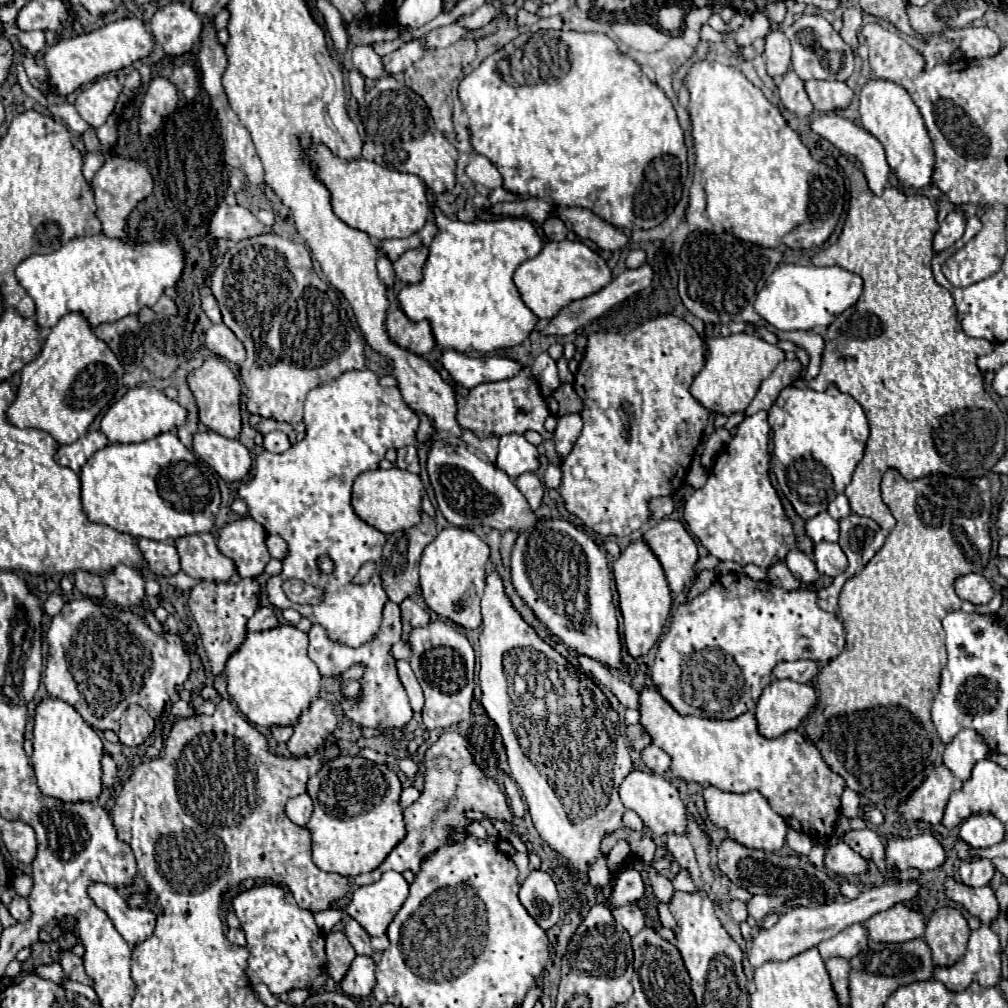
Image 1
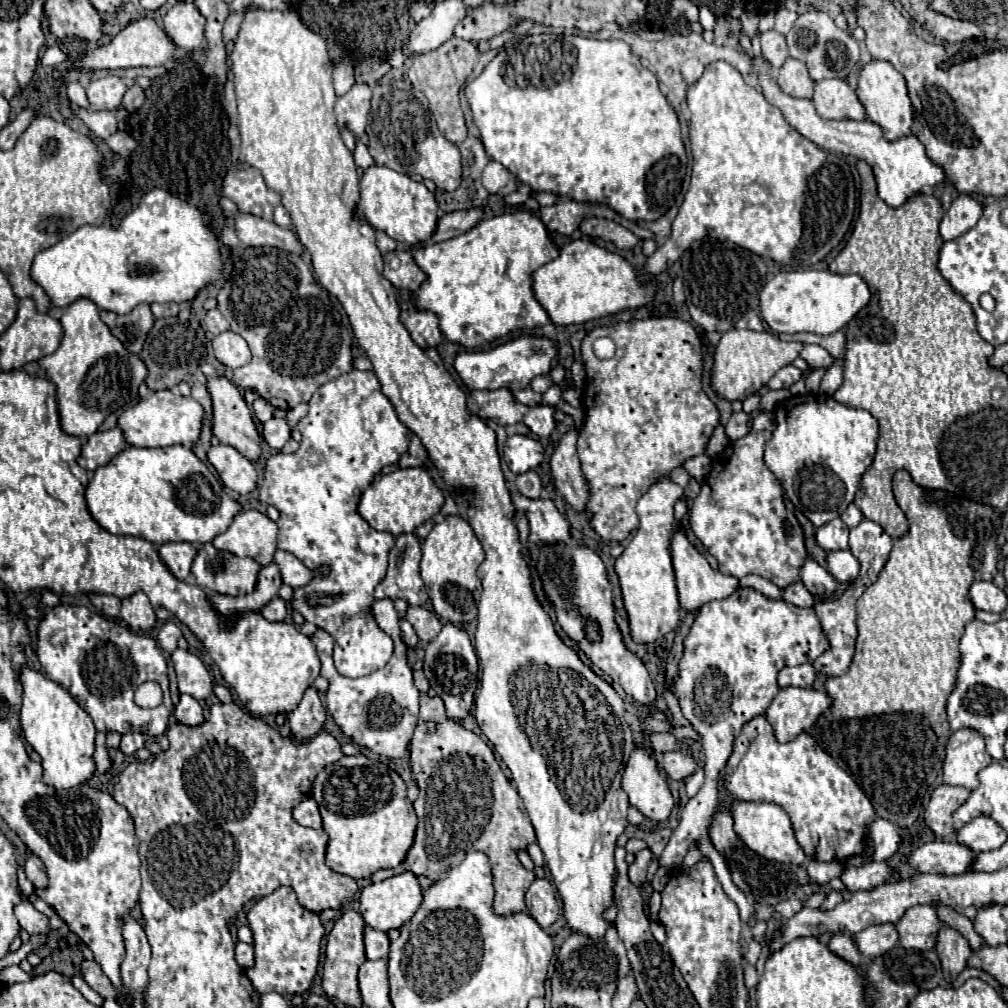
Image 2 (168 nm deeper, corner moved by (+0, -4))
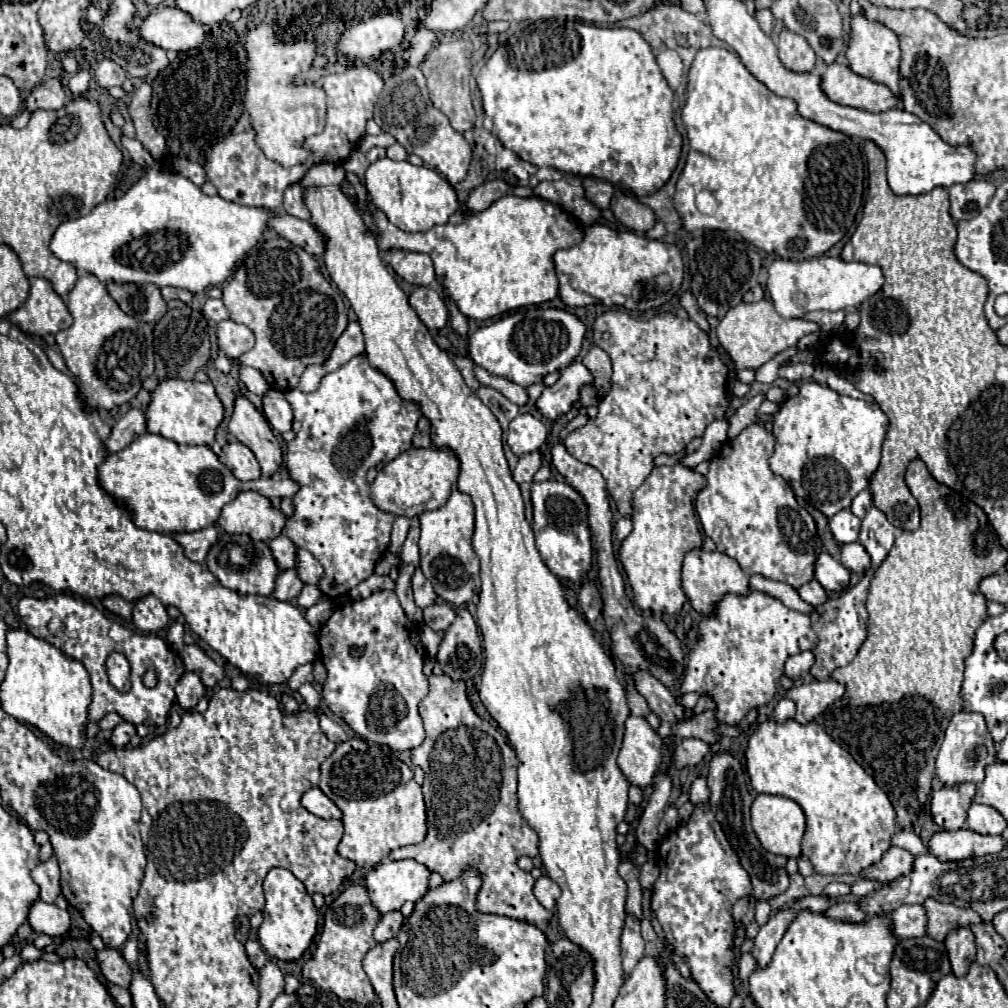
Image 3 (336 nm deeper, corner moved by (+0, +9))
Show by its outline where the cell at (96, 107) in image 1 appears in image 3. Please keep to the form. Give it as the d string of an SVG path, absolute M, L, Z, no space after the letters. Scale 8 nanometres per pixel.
M102 60L94 72L94 78L102 88L112 88L112 86L122 86L122 82L126 80L126 72L116 62Z

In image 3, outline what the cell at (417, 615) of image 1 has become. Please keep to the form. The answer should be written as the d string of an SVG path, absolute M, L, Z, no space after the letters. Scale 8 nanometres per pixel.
M438 602L438 604L428 606L428 608L424 610L424 622L426 622L432 630L436 630L436 632L440 632L440 634L444 634L444 630L448 630L448 626L454 622L454 618L456 618L454 606L444 604L444 602Z

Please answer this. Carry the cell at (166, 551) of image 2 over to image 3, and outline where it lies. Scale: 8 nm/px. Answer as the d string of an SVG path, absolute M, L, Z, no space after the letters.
M208 526L204 530L198 530L198 532L182 532L182 534L176 534L174 538L184 546L186 550L186 556L194 562L204 562L206 560L206 554L210 550L212 544L218 542L218 536L220 536L220 526Z

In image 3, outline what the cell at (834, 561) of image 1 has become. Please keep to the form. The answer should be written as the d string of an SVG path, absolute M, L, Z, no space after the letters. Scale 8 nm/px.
M860 542L844 544L842 552L840 552L840 562L856 574L864 574L864 570L868 570L868 566L872 564L872 560L868 558L868 552L864 550L864 546Z

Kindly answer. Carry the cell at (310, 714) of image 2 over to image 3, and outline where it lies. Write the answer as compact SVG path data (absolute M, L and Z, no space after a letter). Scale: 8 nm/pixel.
M308 662L308 664L304 664L304 666L298 666L298 668L292 672L292 678L288 680L290 690L296 690L296 688L300 688L302 684L314 680L314 676L312 676L312 666L314 666L314 662Z

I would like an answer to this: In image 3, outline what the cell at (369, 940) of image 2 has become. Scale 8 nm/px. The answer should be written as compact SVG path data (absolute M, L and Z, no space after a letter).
M388 912L388 914L384 914L382 920L380 920L380 924L374 930L376 942L386 942L392 936L396 936L402 924L404 924L404 916L400 912Z

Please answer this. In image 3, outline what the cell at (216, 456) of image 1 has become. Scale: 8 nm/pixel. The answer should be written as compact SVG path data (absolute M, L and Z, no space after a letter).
M232 440L222 450L224 450L224 464L234 472L238 480L260 478L260 464L248 446Z

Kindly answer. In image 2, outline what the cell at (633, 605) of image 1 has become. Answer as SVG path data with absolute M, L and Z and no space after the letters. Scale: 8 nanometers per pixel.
M668 477L650 487L646 495L640 497L636 513L640 527L624 553L616 559L616 573L622 587L624 607L628 613L630 635L634 643L654 643L680 623L680 605L674 585L674 569L670 561L670 533L674 527L674 503L682 497L682 487Z

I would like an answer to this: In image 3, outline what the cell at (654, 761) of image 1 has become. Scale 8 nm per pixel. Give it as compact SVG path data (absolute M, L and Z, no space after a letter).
M686 738L680 740L674 748L674 768L694 768L700 762L704 762L706 754L710 752L710 746L698 738Z

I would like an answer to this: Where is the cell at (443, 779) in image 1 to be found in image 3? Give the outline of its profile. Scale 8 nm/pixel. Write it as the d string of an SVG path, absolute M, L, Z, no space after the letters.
M430 674L430 692L420 702L420 716L424 720L426 740L422 746L412 750L412 762L426 774L422 790L428 808L428 836L420 844L406 846L406 854L402 854L402 858L406 856L428 866L446 882L456 880L464 870L474 866L482 880L482 886L476 894L476 910L524 920L538 928L546 926L552 920L552 912L544 910L544 906L540 906L536 900L532 892L532 874L518 868L520 856L534 858L538 854L538 834L524 822L516 806L516 752L498 728L474 712L466 694L466 682L456 682L446 674Z

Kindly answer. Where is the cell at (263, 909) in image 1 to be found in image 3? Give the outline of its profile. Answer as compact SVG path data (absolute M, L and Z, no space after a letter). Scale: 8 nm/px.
M272 868L264 880L264 896L266 896L264 922L258 930L260 944L274 958L298 960L304 954L304 950L312 944L312 938L318 928L318 914L310 894L290 870Z

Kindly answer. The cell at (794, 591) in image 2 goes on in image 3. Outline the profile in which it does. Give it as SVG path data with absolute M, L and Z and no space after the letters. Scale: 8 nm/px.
M816 580L804 584L804 586L798 590L798 594L800 594L802 600L806 600L806 602L812 604L812 606L820 606L820 602L826 602L826 600L828 600L826 590L824 590L824 588L820 586L820 582L816 582Z

